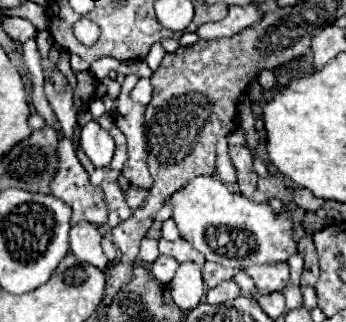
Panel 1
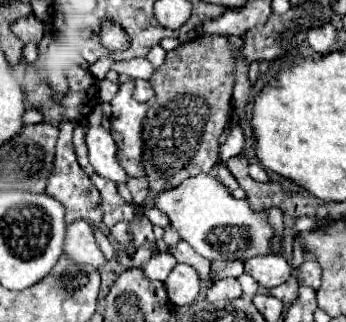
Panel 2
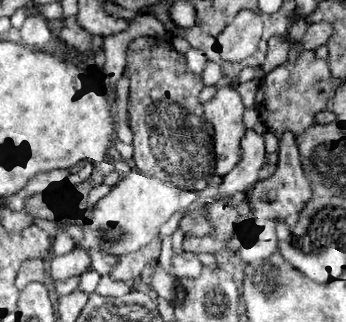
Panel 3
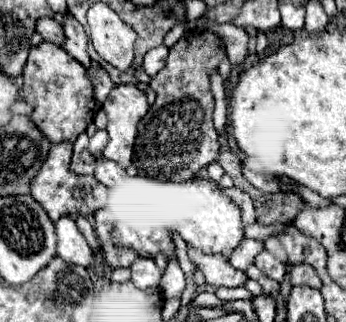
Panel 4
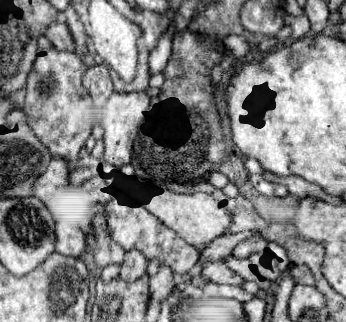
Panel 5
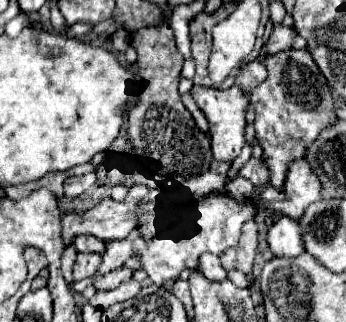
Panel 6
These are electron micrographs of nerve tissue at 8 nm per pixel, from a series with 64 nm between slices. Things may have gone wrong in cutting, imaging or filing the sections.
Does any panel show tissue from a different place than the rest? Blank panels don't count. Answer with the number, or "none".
none

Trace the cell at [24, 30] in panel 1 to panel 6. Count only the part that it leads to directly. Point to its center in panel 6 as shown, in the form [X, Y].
[280, 38]

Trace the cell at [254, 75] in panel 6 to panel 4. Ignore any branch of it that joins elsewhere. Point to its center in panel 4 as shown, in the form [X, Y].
[103, 84]

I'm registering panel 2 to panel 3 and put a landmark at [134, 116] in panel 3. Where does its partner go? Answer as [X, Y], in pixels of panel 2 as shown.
[219, 113]

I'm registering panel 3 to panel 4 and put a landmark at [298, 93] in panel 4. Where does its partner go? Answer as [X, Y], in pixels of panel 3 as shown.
[56, 96]

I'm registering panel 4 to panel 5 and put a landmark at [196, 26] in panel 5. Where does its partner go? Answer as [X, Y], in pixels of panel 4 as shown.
[195, 23]

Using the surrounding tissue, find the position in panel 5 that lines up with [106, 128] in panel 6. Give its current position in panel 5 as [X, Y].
[240, 130]

